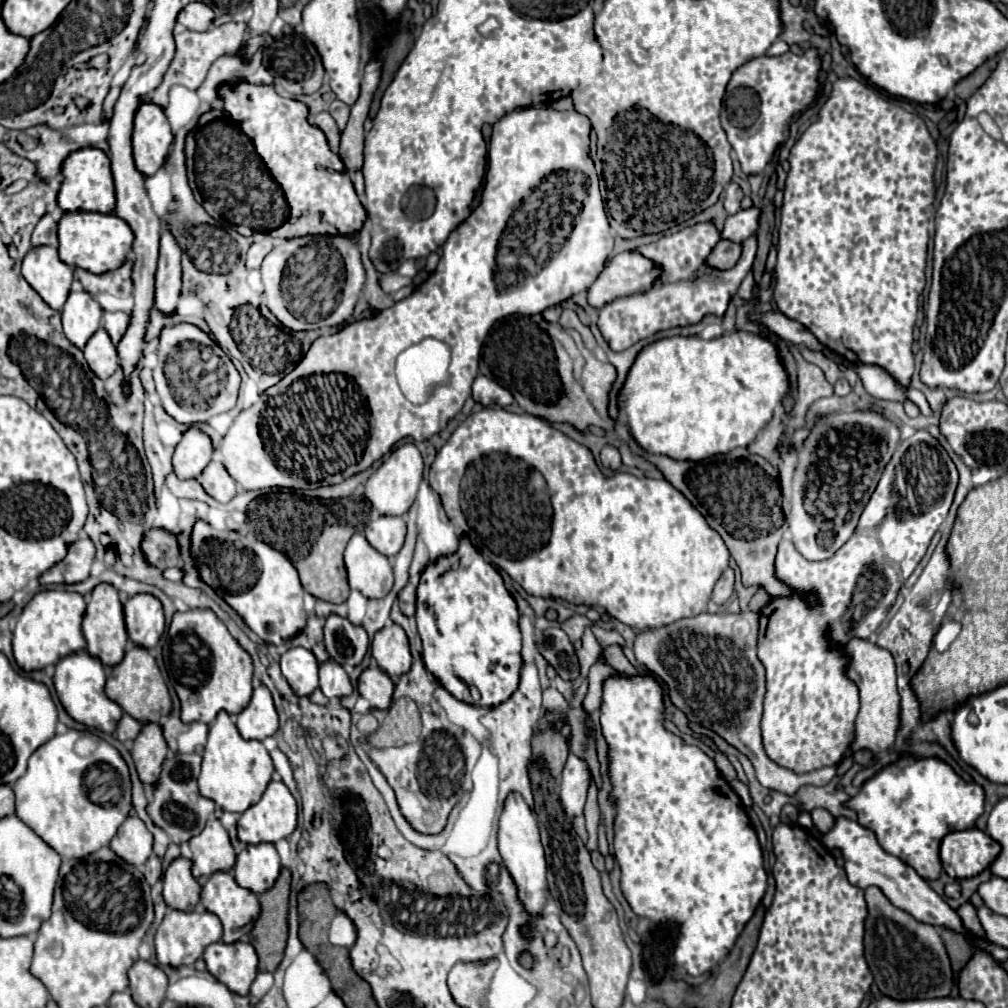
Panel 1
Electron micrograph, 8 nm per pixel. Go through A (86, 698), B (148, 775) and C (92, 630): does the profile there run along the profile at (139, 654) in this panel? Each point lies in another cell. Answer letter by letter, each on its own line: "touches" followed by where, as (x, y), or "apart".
A: touches (109, 696)
B: touches (151, 721)
C: touches (121, 659)

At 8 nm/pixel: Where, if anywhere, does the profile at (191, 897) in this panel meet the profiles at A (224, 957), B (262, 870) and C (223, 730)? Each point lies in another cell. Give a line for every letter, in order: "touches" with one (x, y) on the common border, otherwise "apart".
A: apart
B: apart
C: apart

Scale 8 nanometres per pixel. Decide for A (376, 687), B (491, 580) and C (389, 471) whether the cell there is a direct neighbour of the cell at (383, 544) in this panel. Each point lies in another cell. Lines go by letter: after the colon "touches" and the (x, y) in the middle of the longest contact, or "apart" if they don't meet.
A: apart
B: apart
C: touches (391, 515)

